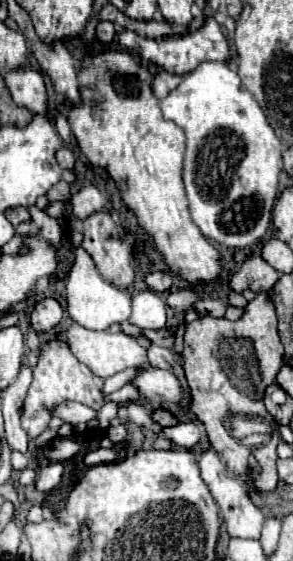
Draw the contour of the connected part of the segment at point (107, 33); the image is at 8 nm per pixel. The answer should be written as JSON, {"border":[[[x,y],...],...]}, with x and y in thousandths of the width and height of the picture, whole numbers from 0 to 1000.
{"border":[[[341,36],[334,46],[328,46],[328,64],[334,64],[334,71],[348,71],[348,75],[382,75],[382,68],[396,64],[389,43],[382,43],[382,39],[362,39],[362,36]]]}

